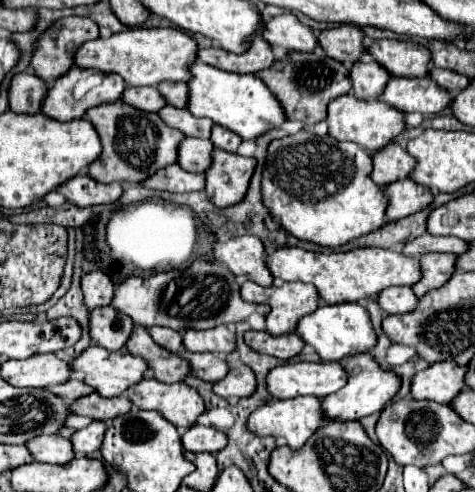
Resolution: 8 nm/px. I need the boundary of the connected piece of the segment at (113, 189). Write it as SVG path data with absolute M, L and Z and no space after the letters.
M75 176L59 188L63 196L69 198L75 206L97 206L97 204L113 204L121 198L121 184L99 184L91 176Z

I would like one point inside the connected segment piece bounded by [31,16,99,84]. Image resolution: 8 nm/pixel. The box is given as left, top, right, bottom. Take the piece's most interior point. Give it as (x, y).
(55, 54)

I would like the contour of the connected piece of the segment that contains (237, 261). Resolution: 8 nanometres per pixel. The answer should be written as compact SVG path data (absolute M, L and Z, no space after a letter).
M239 236L215 244L215 260L223 262L241 280L253 280L261 286L273 284L273 274L267 268L267 252L257 236Z

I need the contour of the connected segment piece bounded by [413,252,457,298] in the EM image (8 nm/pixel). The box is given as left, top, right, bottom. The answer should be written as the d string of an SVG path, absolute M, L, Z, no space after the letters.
M427 254L421 256L421 268L423 268L423 280L415 284L413 292L423 298L427 292L441 288L453 274L455 274L455 254Z

